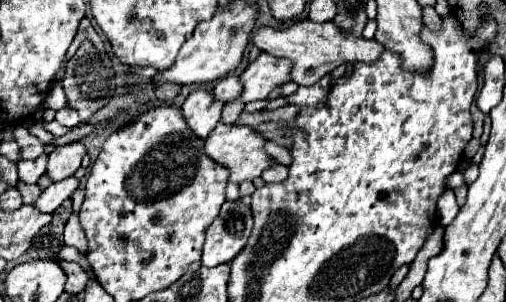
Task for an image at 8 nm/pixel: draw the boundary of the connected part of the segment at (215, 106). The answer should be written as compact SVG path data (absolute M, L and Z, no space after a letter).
M199 88L193 90L187 100L183 102L183 116L187 120L187 124L191 126L191 130L199 136L199 138L207 138L209 132L217 126L217 122L221 120L221 110L223 110L223 102L215 100L213 90L207 88Z

